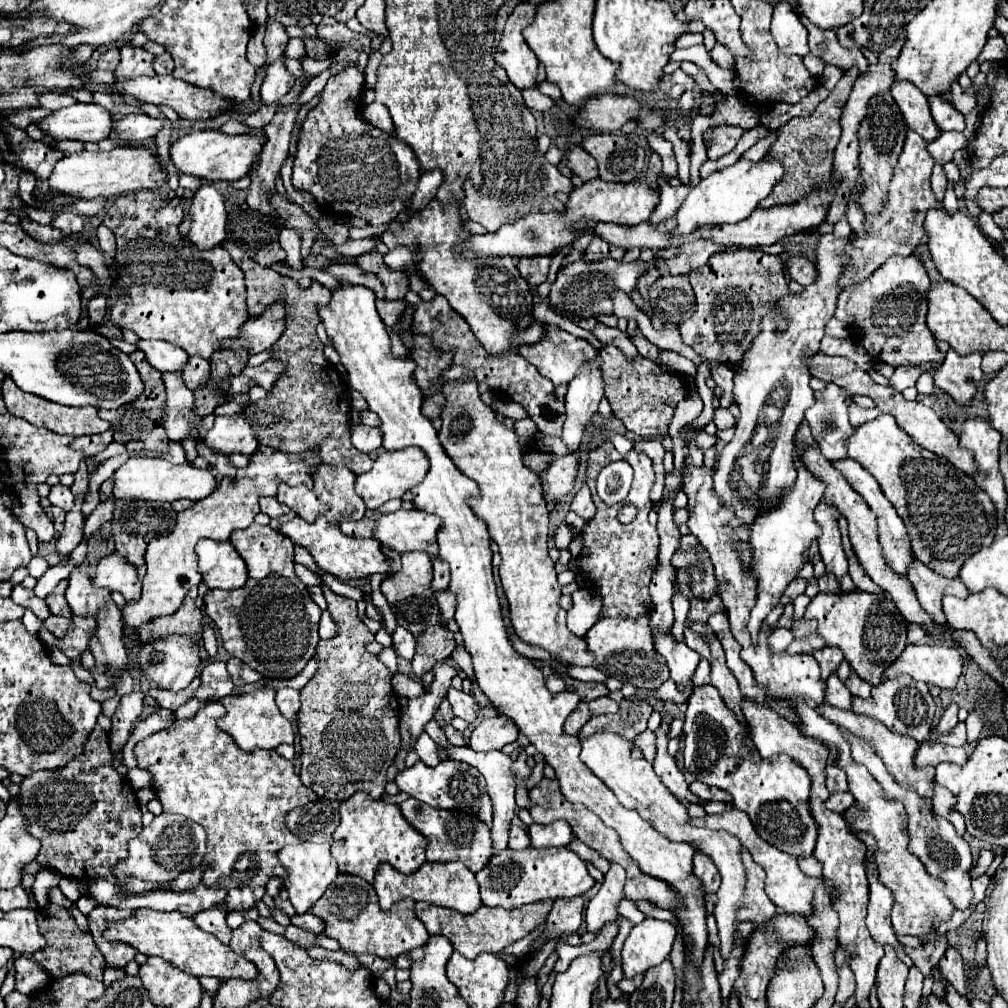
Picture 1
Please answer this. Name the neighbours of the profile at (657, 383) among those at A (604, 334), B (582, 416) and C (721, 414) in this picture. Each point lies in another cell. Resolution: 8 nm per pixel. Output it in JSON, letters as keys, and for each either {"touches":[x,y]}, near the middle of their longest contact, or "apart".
{"A":{"touches":[622,352]},"B":{"touches":[602,376]},"C":"apart"}

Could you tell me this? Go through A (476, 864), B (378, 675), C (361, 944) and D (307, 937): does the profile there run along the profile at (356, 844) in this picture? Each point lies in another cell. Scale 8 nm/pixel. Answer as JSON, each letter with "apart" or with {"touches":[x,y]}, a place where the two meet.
{"A":{"touches":[415,830]},"B":{"touches":[358,792]},"C":{"touches":[357,876]},"D":"apart"}

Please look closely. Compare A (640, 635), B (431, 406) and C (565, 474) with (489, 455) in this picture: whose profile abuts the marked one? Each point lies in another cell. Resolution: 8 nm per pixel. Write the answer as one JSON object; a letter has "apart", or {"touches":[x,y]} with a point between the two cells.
{"A":{"touches":[590,652]},"B":{"touches":[444,399]},"C":{"touches":[542,491]}}

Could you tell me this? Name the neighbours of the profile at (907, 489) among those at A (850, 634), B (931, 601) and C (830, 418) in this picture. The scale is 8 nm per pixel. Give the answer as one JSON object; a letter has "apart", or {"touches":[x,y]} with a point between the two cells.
{"A":"apart","B":{"touches":[934,570]},"C":{"touches":[844,442]}}

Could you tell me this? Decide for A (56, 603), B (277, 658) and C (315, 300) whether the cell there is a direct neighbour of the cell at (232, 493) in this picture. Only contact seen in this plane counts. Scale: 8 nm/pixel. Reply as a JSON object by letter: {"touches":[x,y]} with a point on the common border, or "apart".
{"A":"apart","B":{"touches":[239,528]},"C":{"touches":[291,453]}}

